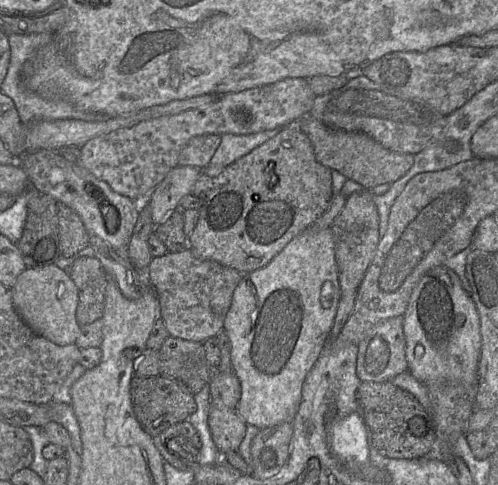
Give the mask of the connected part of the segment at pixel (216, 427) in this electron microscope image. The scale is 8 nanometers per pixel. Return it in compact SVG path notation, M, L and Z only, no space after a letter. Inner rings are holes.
M211 404L208 425L213 442L221 453L238 451L247 424L236 409L218 408Z

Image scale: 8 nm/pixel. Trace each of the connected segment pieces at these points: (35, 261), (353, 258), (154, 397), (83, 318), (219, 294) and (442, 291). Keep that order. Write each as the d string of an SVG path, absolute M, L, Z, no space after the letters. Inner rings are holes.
M35 189L30 192L27 218L17 243L27 268L52 265L61 255L58 203Z
M363 189L349 196L342 211L331 225L341 296L357 293L380 241L379 214L373 201L373 195L375 194Z
M133 376L130 394L135 416L151 437L160 436L167 428L179 424L196 411L194 395L180 381L165 376L141 378Z
M81 257L66 271L78 292L76 319L80 326L101 319L108 276L96 257Z
M189 247L153 257L146 269L148 283L158 296L161 319L169 336L199 343L223 331L233 292L245 275L217 262L201 259Z
M437 266L420 279L403 316L408 371L420 382L455 381L478 383L478 367L482 338L480 317L471 296L463 288L459 276L448 267Z

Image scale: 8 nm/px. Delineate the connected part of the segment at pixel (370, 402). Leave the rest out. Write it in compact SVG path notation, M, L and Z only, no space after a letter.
M391 381L361 382L357 393L365 423L379 453L393 459L418 459L425 457L437 439L437 422L410 392Z

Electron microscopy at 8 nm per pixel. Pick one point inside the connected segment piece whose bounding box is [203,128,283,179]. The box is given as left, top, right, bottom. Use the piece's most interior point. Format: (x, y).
(232, 147)

